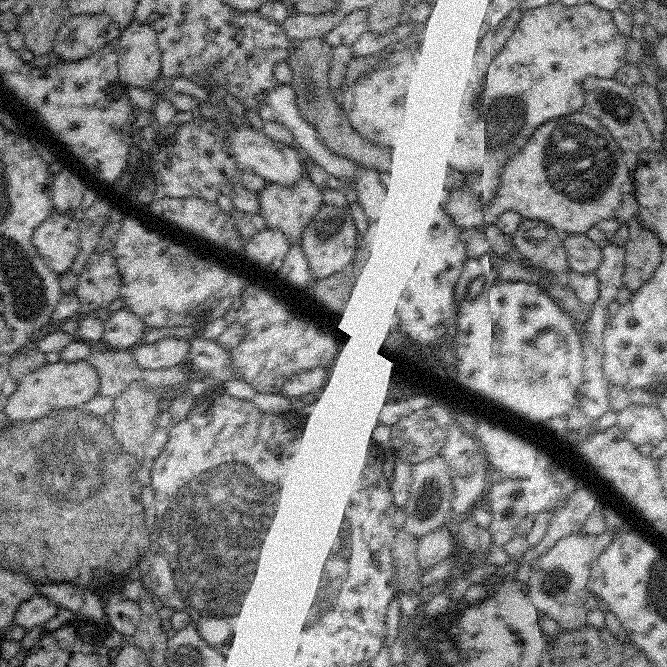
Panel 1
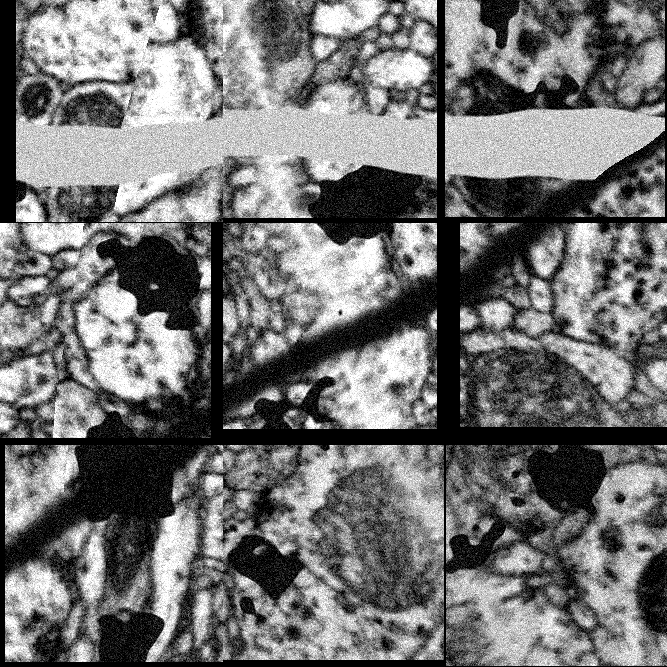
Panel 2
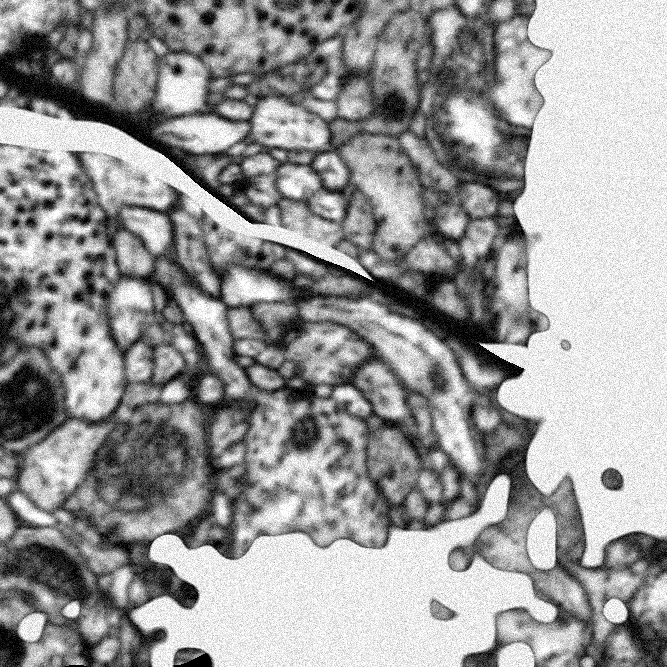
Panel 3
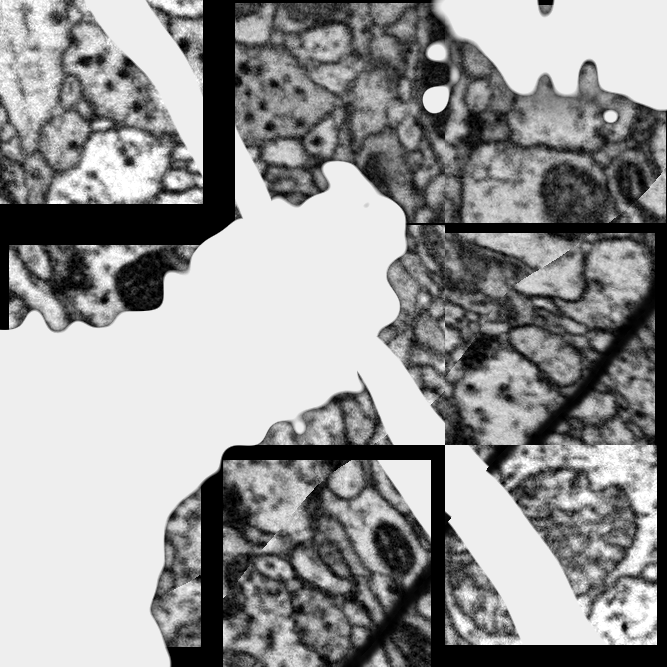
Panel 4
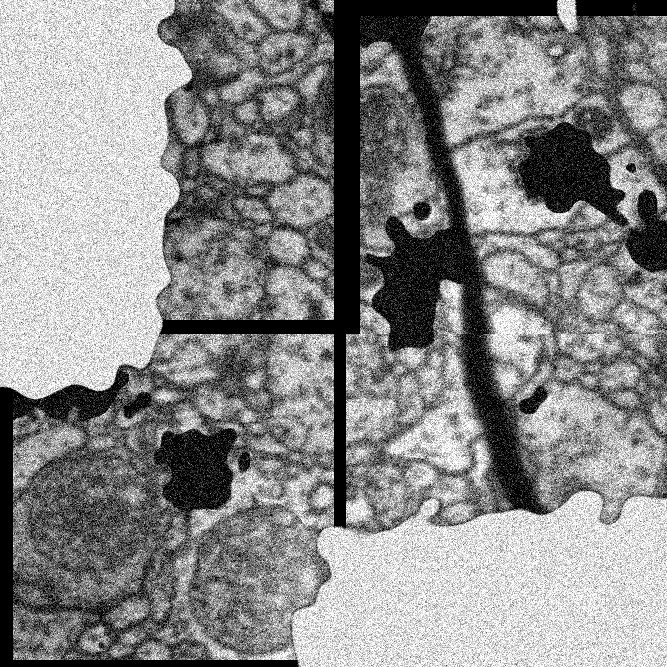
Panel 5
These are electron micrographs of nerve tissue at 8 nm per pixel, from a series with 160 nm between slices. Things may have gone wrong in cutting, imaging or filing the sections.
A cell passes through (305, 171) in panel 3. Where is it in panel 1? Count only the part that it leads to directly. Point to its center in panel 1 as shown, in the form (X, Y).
(265, 254)

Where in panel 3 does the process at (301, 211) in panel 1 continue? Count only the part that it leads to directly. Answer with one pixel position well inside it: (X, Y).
(281, 126)

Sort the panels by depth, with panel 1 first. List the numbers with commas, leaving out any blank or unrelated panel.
1, 5, 2, 4, 3

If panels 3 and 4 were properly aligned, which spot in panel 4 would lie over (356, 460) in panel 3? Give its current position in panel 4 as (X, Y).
(279, 620)

